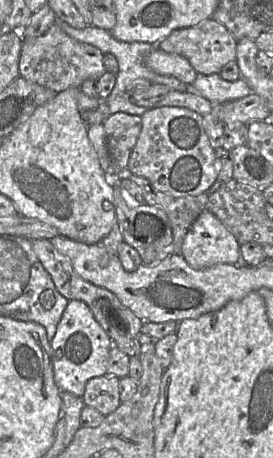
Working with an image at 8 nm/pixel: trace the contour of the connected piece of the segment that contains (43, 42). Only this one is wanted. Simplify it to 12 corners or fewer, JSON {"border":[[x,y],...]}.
{"border":[[58,23],[24,38],[20,76],[60,93],[107,70]]}

